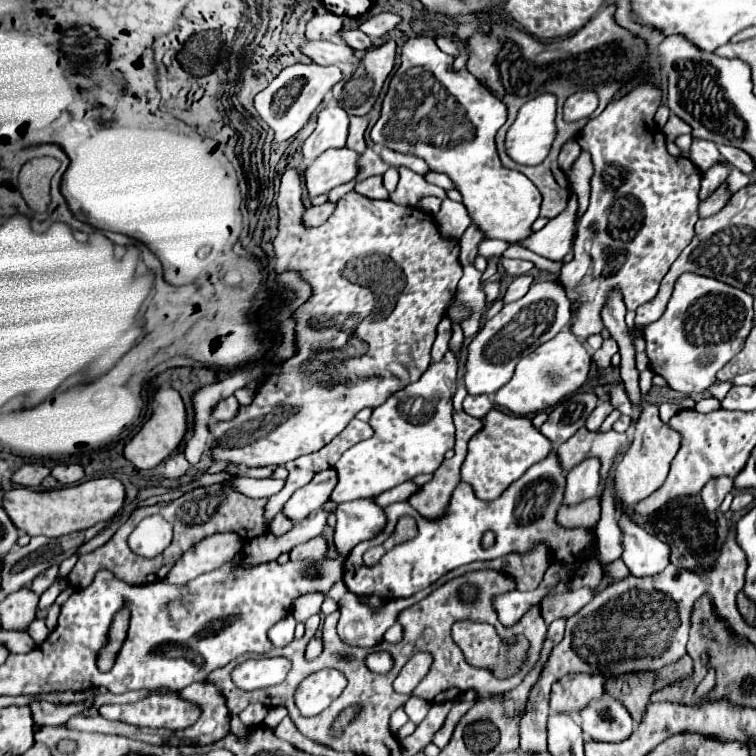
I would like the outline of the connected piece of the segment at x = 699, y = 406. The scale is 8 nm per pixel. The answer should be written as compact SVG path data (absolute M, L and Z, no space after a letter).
M707 396L707 398L703 398L695 405L695 410L704 414L709 414L709 412L713 412L713 410L718 410L719 408L721 408L721 404L713 396Z

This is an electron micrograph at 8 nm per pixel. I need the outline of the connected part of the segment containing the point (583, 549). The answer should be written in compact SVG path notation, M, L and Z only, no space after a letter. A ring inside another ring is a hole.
M551 452L547 458L541 462L533 464L519 480L515 480L497 500L493 502L483 502L475 496L473 488L467 482L459 482L457 488L453 490L451 502L445 510L445 514L437 520L429 520L421 514L417 514L407 502L397 502L385 508L385 530L387 534L391 528L395 528L399 516L413 516L417 520L417 536L409 542L403 542L399 546L393 546L375 566L367 566L363 562L363 552L369 548L369 540L357 544L349 556L345 558L345 572L343 572L343 582L345 586L357 594L357 596L379 596L385 600L395 600L395 598L407 598L413 596L415 592L427 588L447 572L471 564L471 562L485 562L485 560L495 560L503 558L507 554L527 554L539 544L545 544L551 562L557 562L561 566L567 566L567 578L555 584L549 594L563 594L569 592L571 582L575 580L579 568L585 564L589 558L589 548L595 546L597 538L595 532L589 528L565 528L559 526L555 520L557 508L563 506L563 496L565 496L565 470L559 464L559 456ZM485 530L493 530L497 534L497 544L491 546L489 550L481 548L481 534ZM563 554L569 554L571 564L563 564Z

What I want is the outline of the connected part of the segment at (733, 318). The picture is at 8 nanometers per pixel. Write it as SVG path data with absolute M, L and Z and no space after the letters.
M681 274L675 282L671 300L663 316L643 330L643 336L647 342L645 352L649 356L649 366L653 366L651 370L655 374L665 378L671 390L683 392L687 396L697 396L705 392L715 382L715 374L743 350L743 344L751 328L753 328L753 296L749 292L733 288L715 278L705 278L697 274Z

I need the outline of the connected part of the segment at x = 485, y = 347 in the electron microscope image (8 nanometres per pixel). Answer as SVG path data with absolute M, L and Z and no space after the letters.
M537 282L521 300L505 304L499 314L485 322L477 338L473 338L473 342L467 348L467 392L473 396L495 394L501 386L509 382L517 362L529 356L537 346L557 336L565 326L569 326L569 318L571 304L559 282Z

